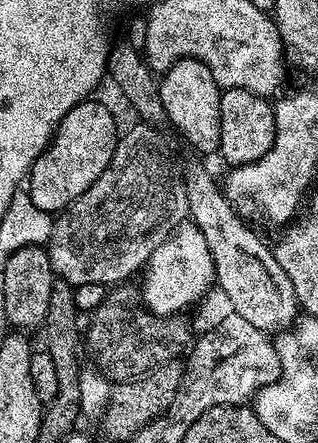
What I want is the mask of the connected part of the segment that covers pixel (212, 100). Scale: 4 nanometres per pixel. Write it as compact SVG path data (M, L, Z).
M195 58L175 62L159 80L159 95L170 125L197 152L216 153L221 147L221 94L211 70Z

